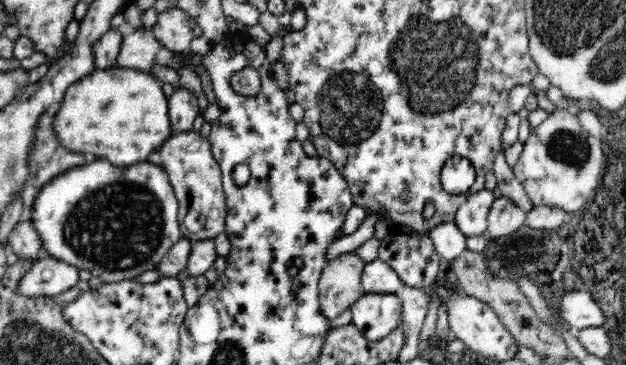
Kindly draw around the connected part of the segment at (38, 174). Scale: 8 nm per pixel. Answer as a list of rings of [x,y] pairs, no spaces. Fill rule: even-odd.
[[[60,102],[52,103],[48,107],[44,107],[42,113],[38,116],[38,119],[36,120],[36,123],[34,123],[33,135],[32,135],[32,149],[30,149],[30,151],[28,151],[28,157],[29,158],[27,159],[27,176],[25,177],[25,182],[24,182],[23,188],[21,189],[21,193],[20,193],[20,196],[21,196],[22,200],[24,200],[24,203],[23,203],[24,211],[22,212],[22,217],[21,217],[22,220],[28,219],[28,217],[31,216],[31,205],[32,205],[34,196],[37,194],[37,191],[40,188],[43,187],[43,185],[46,185],[46,183],[48,183],[49,181],[52,181],[52,179],[54,179],[55,177],[58,177],[58,175],[64,173],[66,170],[69,170],[70,168],[74,168],[74,167],[84,165],[85,161],[86,161],[86,159],[84,158],[84,154],[76,154],[76,153],[68,152],[68,151],[64,150],[64,148],[62,148],[62,146],[60,146],[60,144],[58,144],[58,142],[56,142],[56,138],[53,136],[53,133],[52,133],[52,128],[53,127],[51,125],[51,122],[52,122],[54,113],[56,113],[56,111],[58,111],[58,107],[60,107]],[[46,109],[52,109],[52,111],[54,111],[54,113],[52,113],[52,117],[50,117],[50,119],[48,119],[48,117],[44,117],[44,111],[46,111]]]

